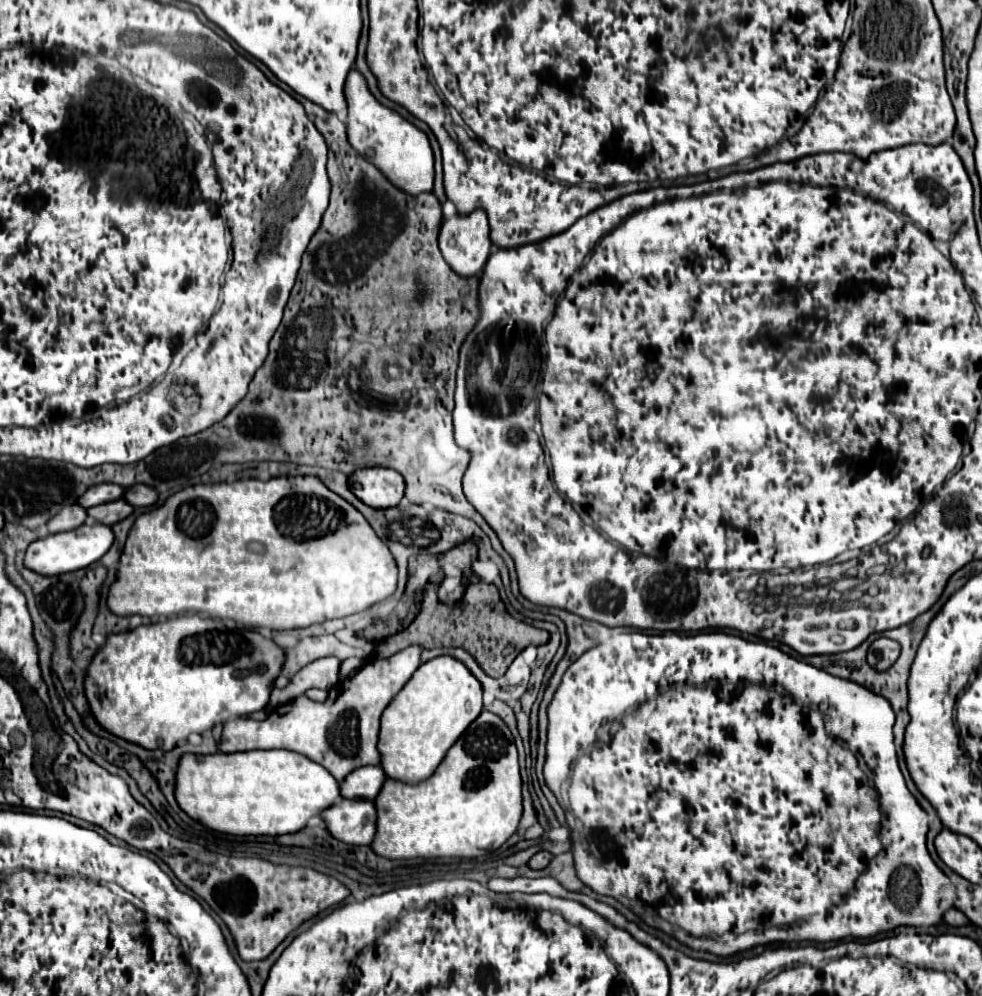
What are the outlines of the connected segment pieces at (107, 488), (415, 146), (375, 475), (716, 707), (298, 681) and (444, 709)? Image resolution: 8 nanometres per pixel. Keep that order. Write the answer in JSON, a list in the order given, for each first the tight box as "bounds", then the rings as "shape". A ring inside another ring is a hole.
[{"bounds":[77,484,123,508],"shape":[[[97,484],[97,486],[91,486],[85,494],[81,494],[77,498],[77,504],[91,508],[91,506],[97,506],[97,504],[119,500],[121,494],[123,494],[123,488],[117,486],[117,484]]]},{"bounds":[345,68,433,196],"shape":[[[353,68],[345,82],[347,100],[347,138],[349,144],[367,158],[399,190],[417,196],[433,190],[433,152],[425,132],[403,120],[397,112],[381,106],[367,88],[365,78]]]},{"bounds":[351,468,405,508],"shape":[[[363,468],[351,478],[353,494],[373,508],[393,508],[405,494],[405,480],[389,468]]]},{"bounds":[543,627,955,958],"shape":[[[614,627],[619,628],[617,634],[609,636],[609,640],[601,642],[599,646],[595,646],[593,650],[587,650],[577,662],[573,662],[573,666],[569,666],[569,670],[563,674],[563,680],[547,708],[547,718],[549,718],[549,730],[547,730],[547,760],[545,760],[545,768],[543,768],[543,776],[545,776],[545,782],[549,786],[549,790],[553,794],[559,794],[559,788],[561,788],[561,782],[565,780],[565,774],[569,774],[569,766],[571,762],[579,756],[579,753],[585,751],[585,748],[589,748],[593,742],[595,742],[595,732],[597,728],[605,722],[605,720],[611,720],[611,718],[617,718],[617,716],[623,716],[623,726],[619,732],[613,732],[611,734],[611,742],[605,742],[605,752],[602,750],[594,751],[591,754],[585,754],[580,756],[574,763],[573,770],[570,776],[570,786],[568,789],[568,796],[570,801],[570,809],[567,813],[567,823],[572,829],[572,818],[578,818],[583,822],[583,826],[593,832],[593,844],[589,850],[585,850],[585,840],[581,842],[575,842],[575,848],[571,849],[574,857],[574,864],[576,868],[577,876],[579,879],[593,890],[597,894],[601,892],[611,892],[607,896],[613,896],[613,890],[623,894],[625,898],[639,898],[641,902],[653,906],[655,914],[661,916],[665,922],[677,926],[677,928],[683,928],[687,934],[695,936],[697,938],[697,946],[699,950],[707,951],[715,954],[715,956],[723,956],[727,958],[728,956],[733,956],[737,952],[743,952],[743,950],[749,950],[749,948],[755,948],[755,944],[769,944],[769,942],[801,942],[801,940],[815,940],[815,942],[829,942],[829,940],[841,940],[841,938],[847,938],[847,936],[853,936],[853,938],[869,938],[869,936],[875,936],[879,932],[887,932],[887,930],[895,930],[897,926],[935,926],[943,920],[943,914],[947,910],[953,908],[955,904],[955,886],[953,882],[937,868],[937,864],[933,864],[929,852],[927,852],[927,846],[925,846],[925,834],[927,834],[927,814],[925,810],[917,804],[917,800],[913,798],[913,794],[895,794],[895,790],[901,790],[905,788],[905,780],[903,780],[903,774],[899,770],[899,764],[897,764],[897,754],[895,754],[895,744],[893,744],[893,724],[895,724],[895,714],[893,714],[893,708],[889,706],[889,702],[877,694],[873,694],[871,690],[867,690],[865,686],[857,686],[857,682],[849,682],[849,680],[841,680],[837,676],[831,676],[815,666],[809,666],[805,662],[799,662],[787,654],[783,654],[781,650],[773,648],[773,646],[767,646],[763,642],[749,642],[749,640],[744,639],[740,635],[735,635],[732,633],[725,633],[723,631],[711,631],[711,632],[699,632],[694,635],[682,635],[679,636],[678,632],[665,632],[663,634],[648,634],[644,631],[637,630],[630,627]],[[859,752],[863,756],[863,760],[867,762],[867,766],[871,768],[873,772],[873,786],[879,788],[879,798],[877,798],[877,792],[875,788],[869,784],[869,778],[867,774],[859,768],[859,760],[857,760],[857,754]],[[645,806],[645,814],[641,814]],[[589,852],[593,854],[593,858],[597,858],[599,864],[605,864],[607,872],[609,872],[609,878],[605,878],[605,870],[601,870],[601,866],[597,866],[597,862],[593,862],[593,858],[589,858]]]},{"bounds":[269,657,341,708],"shape":[[[336,657],[317,659],[307,666],[303,666],[285,688],[273,688],[269,706],[277,708],[283,702],[291,702],[299,694],[303,694],[309,688],[321,688],[331,690],[339,682],[339,667],[341,661]]]},{"bounds":[377,656,483,784],"shape":[[[439,656],[421,664],[403,690],[389,702],[381,714],[381,730],[377,750],[381,754],[381,768],[393,780],[417,784],[427,780],[445,752],[465,732],[465,728],[483,710],[483,690],[477,678],[461,666],[455,658]]]}]

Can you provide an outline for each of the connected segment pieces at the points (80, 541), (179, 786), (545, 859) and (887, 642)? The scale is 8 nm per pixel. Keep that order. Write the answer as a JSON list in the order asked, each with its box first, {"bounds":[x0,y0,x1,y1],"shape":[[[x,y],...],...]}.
[{"bounds":[25,522,113,576],"shape":[[[85,522],[75,530],[61,532],[61,534],[49,534],[41,540],[35,540],[27,546],[25,552],[25,568],[41,574],[41,576],[59,576],[65,572],[75,572],[81,568],[87,568],[89,564],[101,560],[101,556],[111,548],[113,544],[113,532],[109,526],[99,526],[97,522]]]},{"bounds":[175,750,339,836],"shape":[[[251,750],[233,754],[183,754],[175,774],[175,800],[181,810],[203,826],[233,836],[279,836],[301,830],[311,816],[321,814],[339,798],[339,782],[319,764],[297,752]]]},{"bounds":[527,850,553,870],"shape":[[[541,850],[541,852],[537,852],[537,854],[529,860],[529,864],[527,864],[527,866],[529,866],[529,868],[533,868],[533,870],[541,870],[541,868],[545,868],[545,866],[549,864],[549,860],[551,860],[551,858],[553,858],[553,856],[551,856],[549,852],[543,852],[543,850]]]},{"bounds":[867,638,901,672],"shape":[[[877,638],[871,646],[869,646],[869,654],[867,654],[867,662],[877,668],[879,672],[889,670],[897,658],[901,654],[901,646],[899,642],[891,640],[891,638]]]}]

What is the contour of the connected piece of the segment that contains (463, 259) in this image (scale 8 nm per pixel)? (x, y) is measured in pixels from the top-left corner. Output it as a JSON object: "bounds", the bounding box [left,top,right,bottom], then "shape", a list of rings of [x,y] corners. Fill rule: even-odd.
{"bounds":[439,210,491,278],"shape":[[[475,210],[467,216],[451,216],[445,218],[441,232],[439,232],[439,248],[445,258],[445,262],[463,278],[469,276],[481,276],[483,266],[491,254],[491,238],[489,238],[489,224],[487,214],[483,210]]]}

